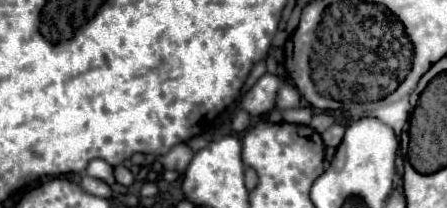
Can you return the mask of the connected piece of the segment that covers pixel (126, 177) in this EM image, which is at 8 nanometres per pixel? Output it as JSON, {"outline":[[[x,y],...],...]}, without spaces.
{"outline":[[[122,164],[114,166],[114,178],[116,178],[116,182],[122,184],[122,186],[130,186],[130,184],[134,182],[132,172],[130,172],[126,166],[122,166]]]}

